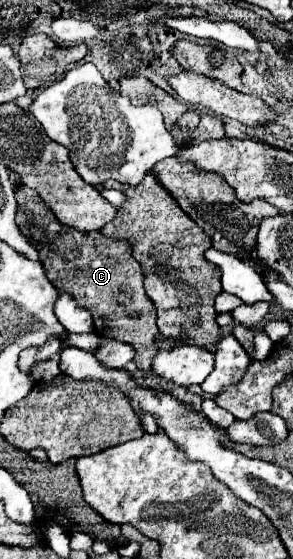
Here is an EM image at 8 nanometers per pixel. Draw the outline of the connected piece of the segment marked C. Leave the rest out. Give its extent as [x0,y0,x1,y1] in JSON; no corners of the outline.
[16,186,158,372]

